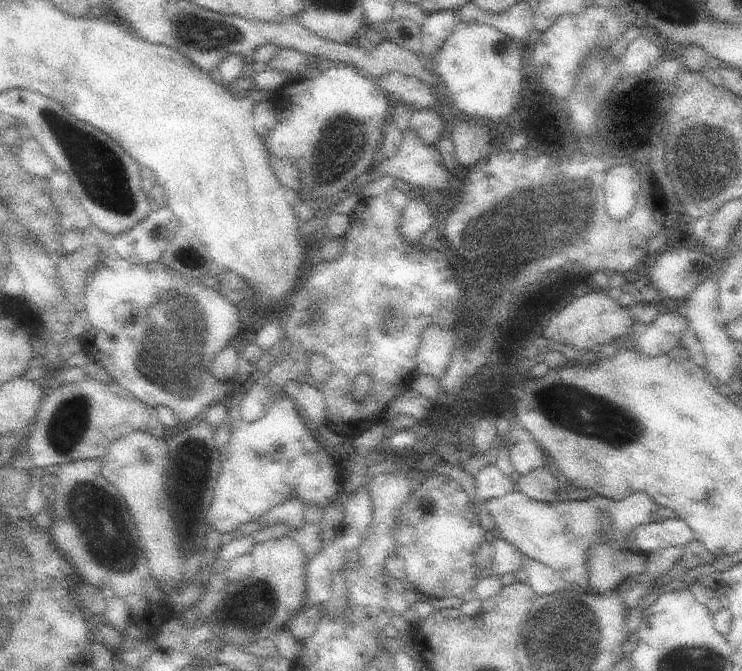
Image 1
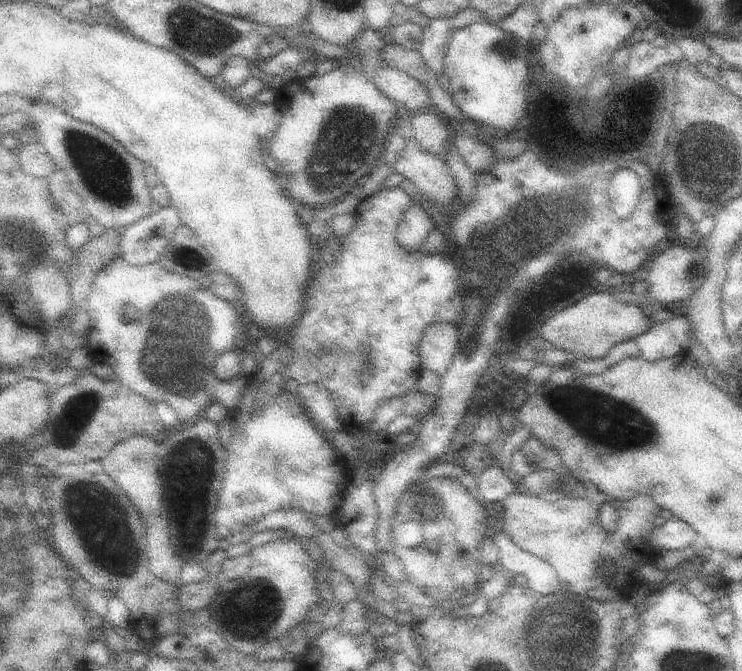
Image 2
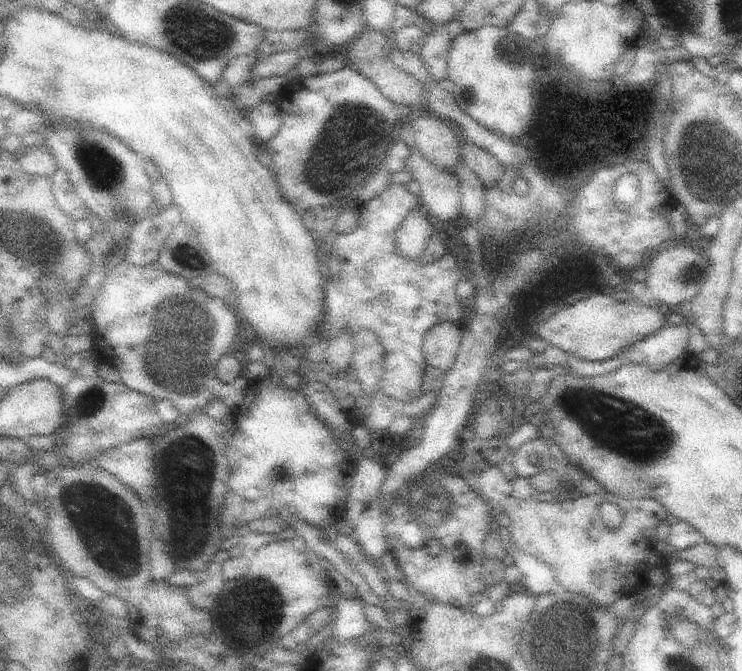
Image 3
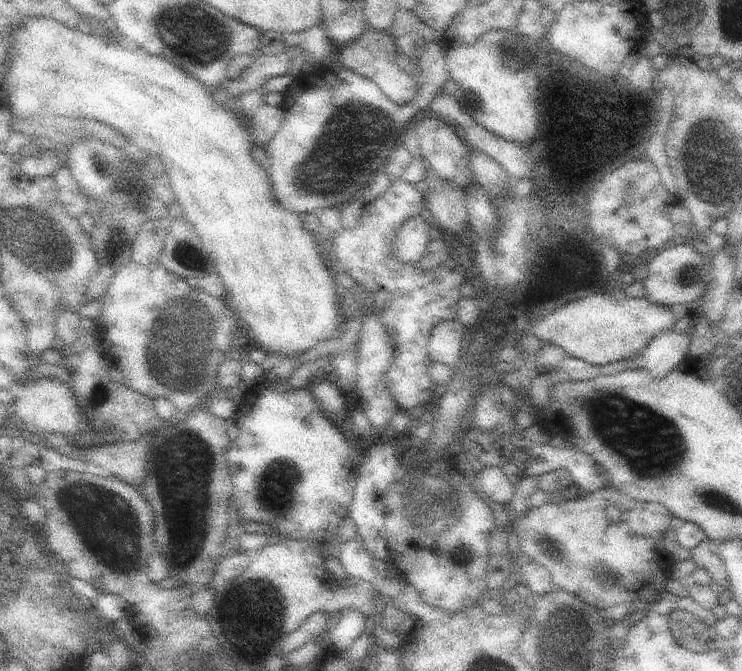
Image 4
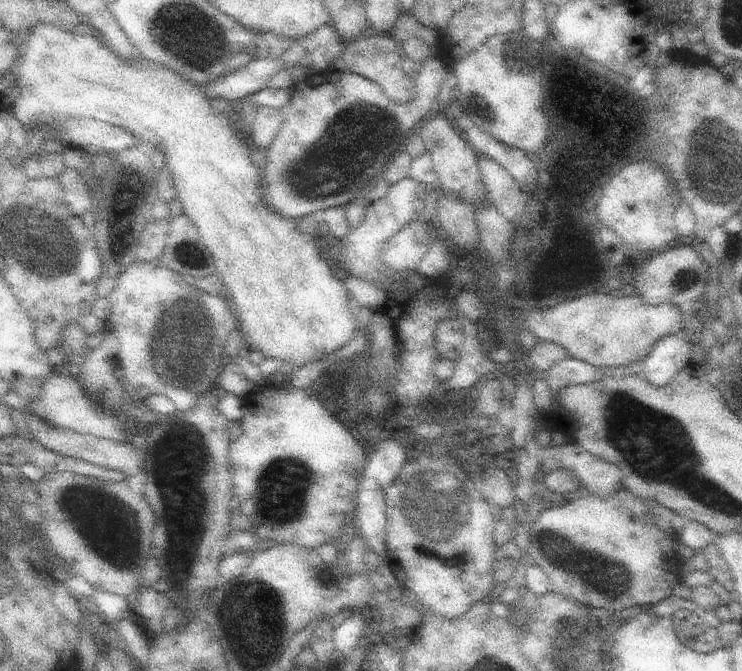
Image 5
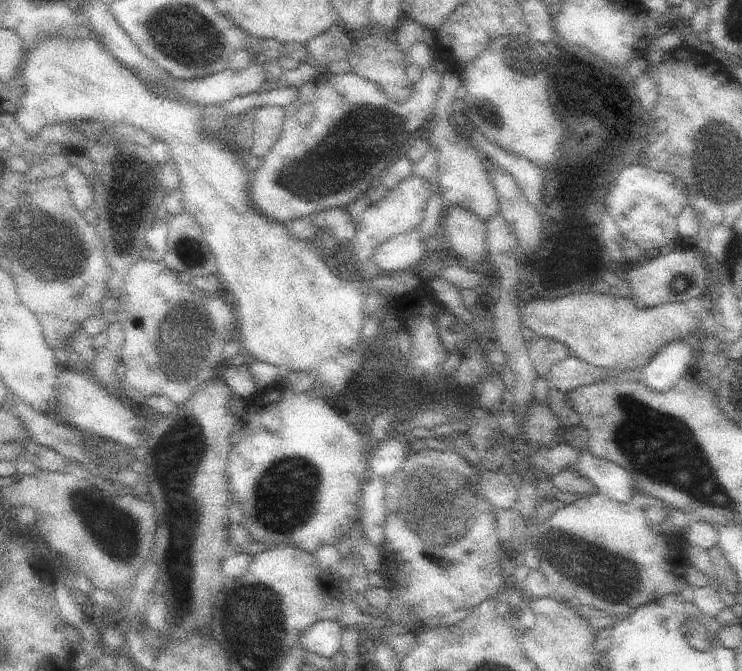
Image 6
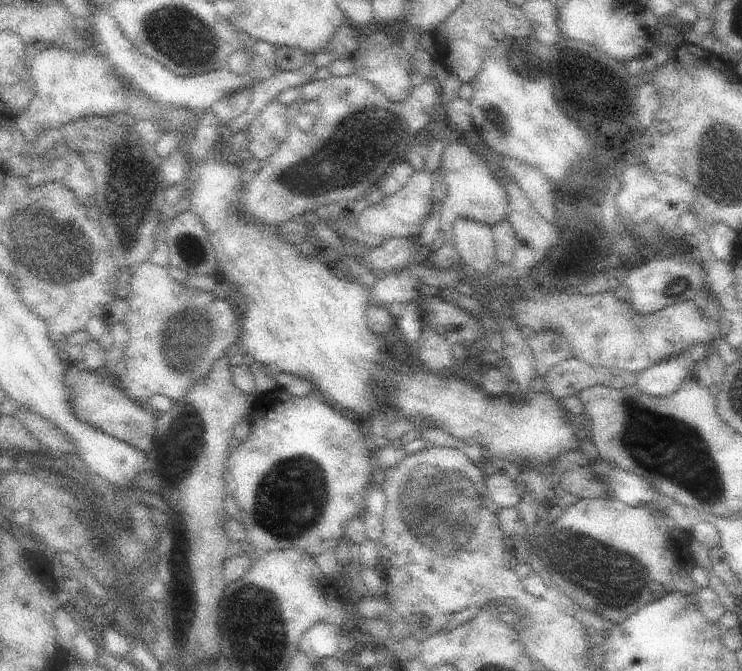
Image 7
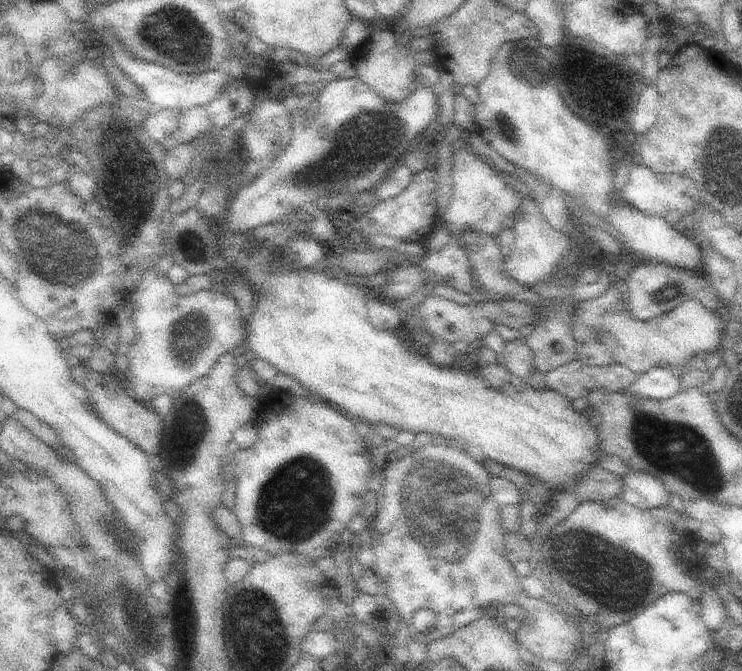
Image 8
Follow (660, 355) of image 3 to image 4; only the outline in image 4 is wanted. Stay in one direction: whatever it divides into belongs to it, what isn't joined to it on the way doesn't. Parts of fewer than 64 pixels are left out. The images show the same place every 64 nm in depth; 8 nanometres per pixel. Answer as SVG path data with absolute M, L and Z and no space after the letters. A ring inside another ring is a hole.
M665 330L659 336L655 336L645 352L645 370L655 378L663 378L667 376L675 366L683 364L689 356L689 342L691 342L691 334L683 334L677 330Z

